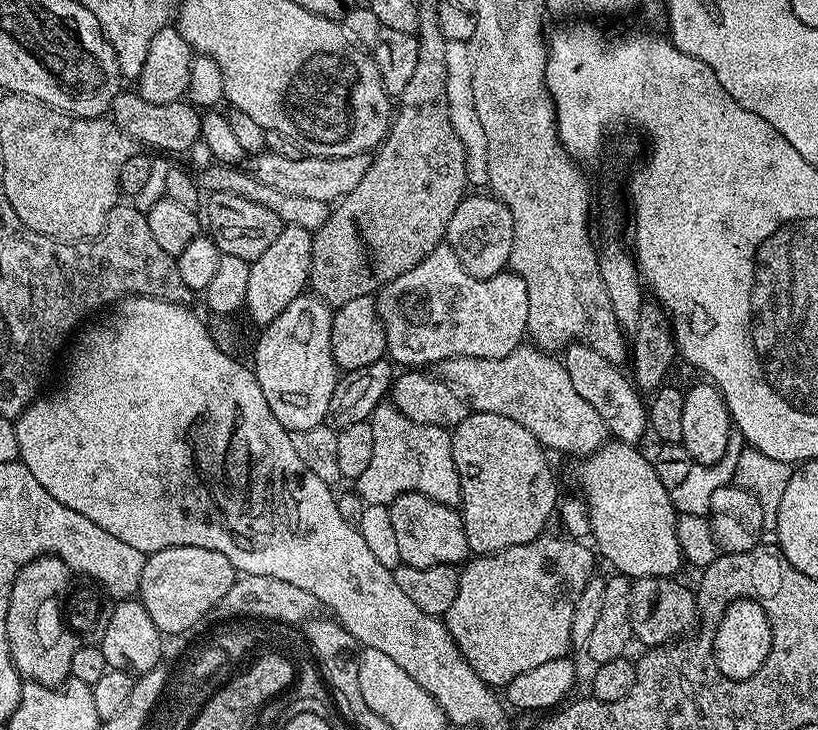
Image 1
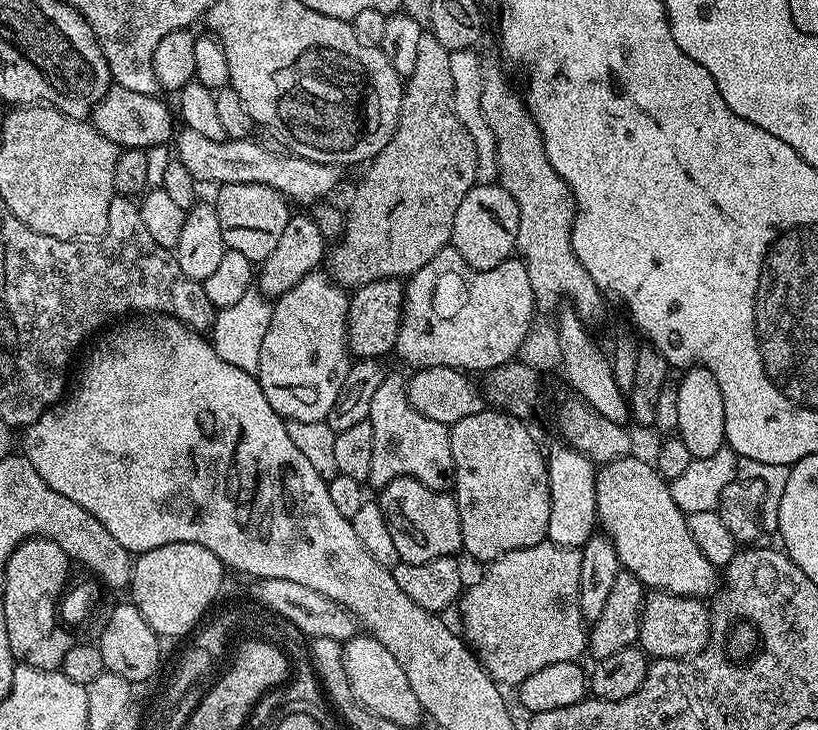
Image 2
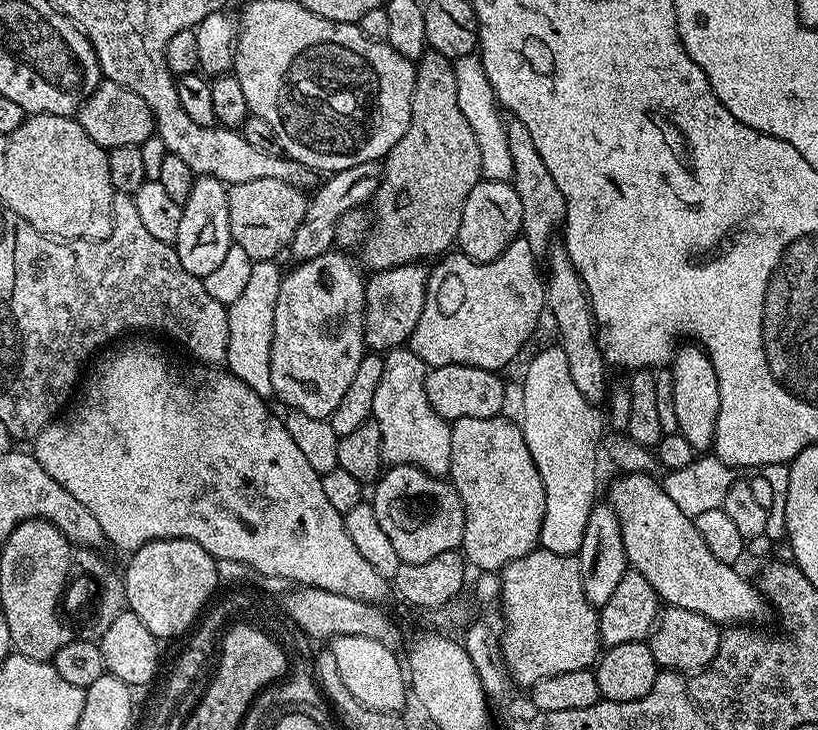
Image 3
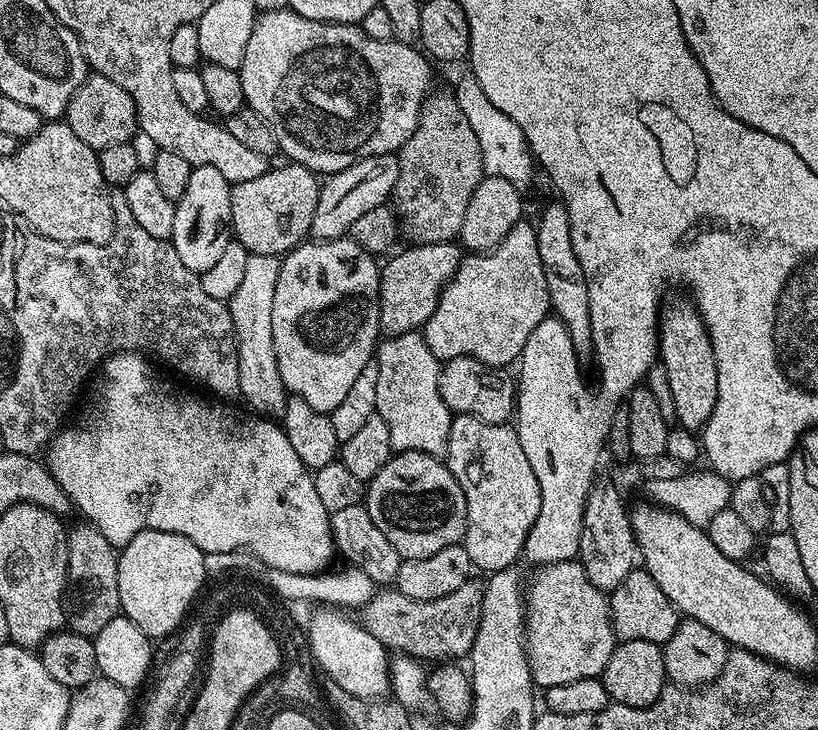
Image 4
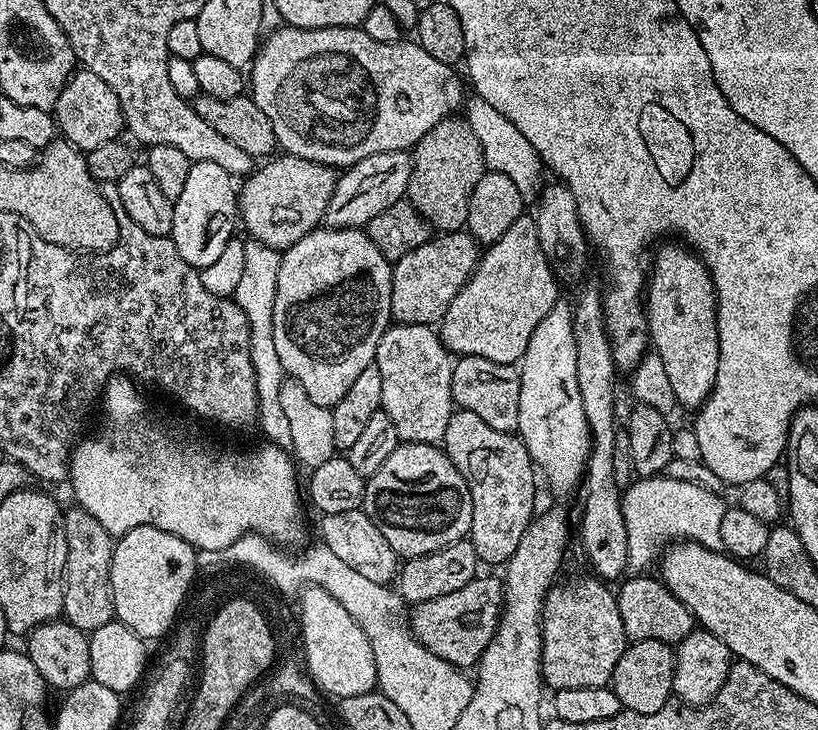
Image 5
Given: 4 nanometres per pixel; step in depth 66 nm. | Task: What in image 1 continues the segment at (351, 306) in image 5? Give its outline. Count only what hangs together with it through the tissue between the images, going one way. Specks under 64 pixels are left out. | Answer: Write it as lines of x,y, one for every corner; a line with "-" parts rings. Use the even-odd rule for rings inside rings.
305,294
294,298
274,322
263,325
260,337
256,340
256,364
254,371
262,394
266,394
266,403
274,410
274,418
291,434
298,430
310,430
324,423
326,410
330,406
330,394
334,394
338,379
338,369
334,354
330,350
330,332
332,330
333,309
315,294

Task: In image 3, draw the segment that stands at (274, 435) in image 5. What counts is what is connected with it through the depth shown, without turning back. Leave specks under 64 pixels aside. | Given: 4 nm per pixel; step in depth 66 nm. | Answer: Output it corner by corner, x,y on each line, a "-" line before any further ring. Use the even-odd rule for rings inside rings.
253,261
249,282
245,285
237,301
230,304
227,314
227,371
246,382
255,393
269,397
270,386
270,346
273,340
274,308
277,306
280,277
282,275
275,261

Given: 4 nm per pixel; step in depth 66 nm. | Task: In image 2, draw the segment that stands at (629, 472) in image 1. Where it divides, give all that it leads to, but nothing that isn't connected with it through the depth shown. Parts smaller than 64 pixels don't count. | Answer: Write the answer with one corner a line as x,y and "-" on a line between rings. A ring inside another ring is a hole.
633,454
630,456
623,456
614,462
603,465
596,473
596,519
599,527
602,529
603,535
610,538
610,542
614,546
614,550
620,559
620,567
625,572
634,574
634,578
638,578
644,584
645,589
659,590
662,592
669,592
670,594
678,594
679,596
694,596
697,598
708,598
715,588
718,588
718,568
717,565
711,564
702,550
698,550
698,544
694,542
694,538
690,538
690,530
688,529
688,517
683,510
678,506
678,502
674,502
672,497
672,490
669,481
663,480
657,474
655,467
651,463
648,464
644,460
639,460
639,455

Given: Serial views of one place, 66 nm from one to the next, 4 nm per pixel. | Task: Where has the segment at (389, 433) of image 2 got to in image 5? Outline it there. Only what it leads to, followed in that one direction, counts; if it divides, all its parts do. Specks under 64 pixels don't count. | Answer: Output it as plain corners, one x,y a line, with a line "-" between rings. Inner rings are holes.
393,323
382,334
376,351
376,365
382,374
381,409
390,414
390,422
394,422
394,430
398,430
398,438
406,444
439,445
446,434
446,422
450,422
454,405
450,378
454,363
453,353
440,341
439,331
431,324
397,324

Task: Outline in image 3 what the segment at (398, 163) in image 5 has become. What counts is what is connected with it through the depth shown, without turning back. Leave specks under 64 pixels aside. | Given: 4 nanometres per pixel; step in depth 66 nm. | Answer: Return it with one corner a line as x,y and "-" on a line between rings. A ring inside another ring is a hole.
379,160
362,162
358,166
350,166
350,170
331,173
325,179
328,181
324,185
321,183
315,189
315,191
317,190
316,193
311,193
308,209
302,218
302,224
298,226
298,230
294,230
290,245
293,261
309,260
316,258
318,254
329,251
333,247
335,223
348,210
363,208
371,201
378,190
383,173
384,170

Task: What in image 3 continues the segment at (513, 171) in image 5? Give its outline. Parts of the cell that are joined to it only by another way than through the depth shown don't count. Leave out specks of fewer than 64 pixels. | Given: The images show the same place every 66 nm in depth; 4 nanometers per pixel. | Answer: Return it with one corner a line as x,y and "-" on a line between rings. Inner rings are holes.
479,55
464,56
455,61
455,66
458,78
458,110
462,110
462,118
470,122
470,130
474,130
474,138
478,138
478,150
482,154
482,177
485,180
511,181
512,163
506,120
497,105
496,95
486,78
486,72
482,70

